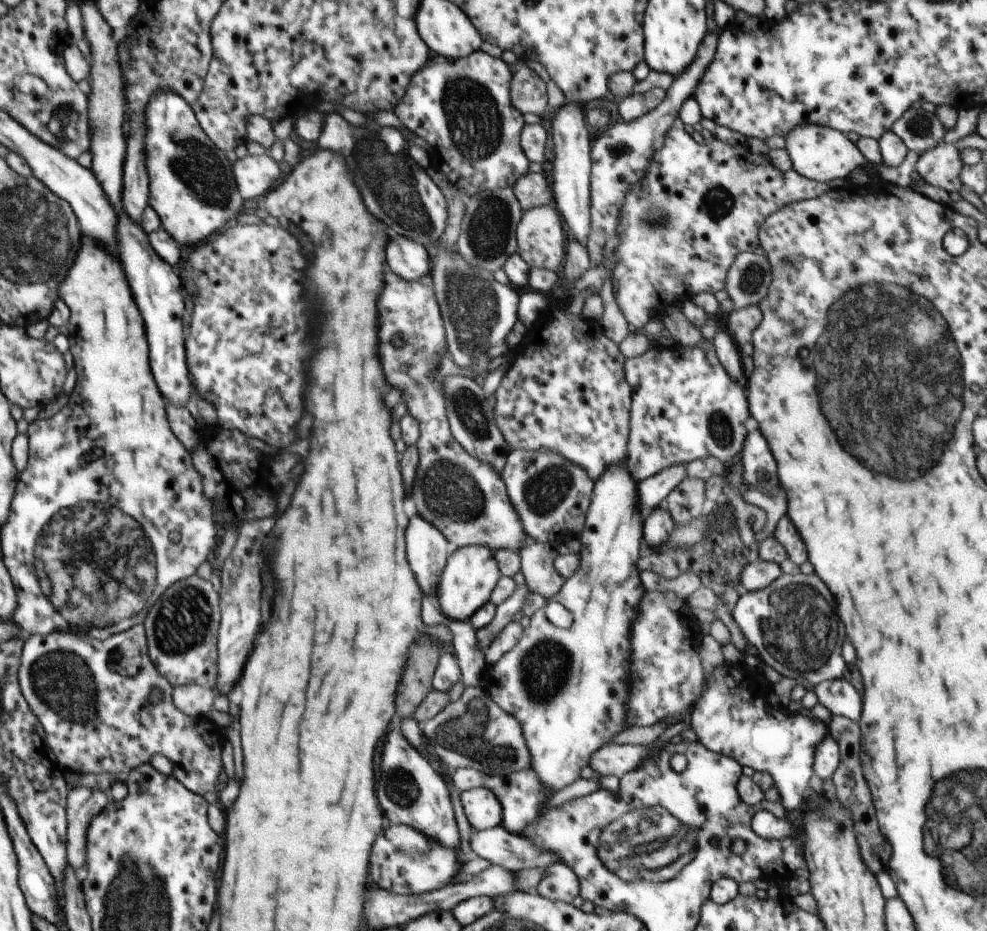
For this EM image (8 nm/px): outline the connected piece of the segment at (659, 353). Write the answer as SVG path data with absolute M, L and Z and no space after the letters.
M702 338L697 346L653 346L644 354L628 358L625 378L632 389L629 412L629 439L626 468L636 482L662 472L676 464L688 464L696 459L712 456L730 466L743 449L747 432L744 421L750 416L748 400L738 380L734 382L716 356L712 341Z

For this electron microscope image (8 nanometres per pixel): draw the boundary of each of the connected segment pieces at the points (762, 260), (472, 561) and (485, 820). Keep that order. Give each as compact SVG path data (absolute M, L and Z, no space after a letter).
M762 247L758 251L738 254L728 269L725 290L733 303L733 310L759 306L766 298L771 283L771 266Z
M486 546L453 548L438 580L435 593L436 606L446 618L468 622L476 610L480 610L490 601L492 590L496 588L500 575L494 551L490 548Z
M476 787L459 792L459 796L472 829L492 830L502 825L503 808L491 790Z

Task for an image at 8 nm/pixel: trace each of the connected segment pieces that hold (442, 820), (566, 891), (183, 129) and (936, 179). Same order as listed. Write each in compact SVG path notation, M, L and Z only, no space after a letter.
M390 732L384 744L376 796L386 814L387 824L408 824L428 838L434 838L444 848L460 847L460 834L444 778L426 755L396 732Z
M556 863L544 873L536 892L553 901L570 904L580 894L579 880L574 871L564 863Z
M158 90L146 109L146 126L149 136L146 137L146 170L149 171L149 207L152 207L160 220L162 229L166 228L172 238L187 252L198 246L200 240L206 240L210 234L224 228L224 224L232 218L236 219L238 210L242 208L242 196L238 190L237 178L230 178L230 162L224 152L206 135L200 127L190 102L177 91Z
M940 143L926 153L922 153L915 170L922 180L946 192L960 192L964 187L960 182L960 171L963 167L960 151L954 143Z

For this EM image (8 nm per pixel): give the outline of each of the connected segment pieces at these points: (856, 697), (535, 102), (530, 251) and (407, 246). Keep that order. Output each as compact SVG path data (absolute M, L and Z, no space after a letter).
M844 678L820 682L813 691L818 702L832 715L840 715L859 722L862 710L862 694Z
M520 63L510 81L510 100L522 114L540 115L547 106L546 82L526 64Z
M553 205L530 208L523 212L516 230L517 253L529 264L529 268L558 270L566 252L566 233L561 215Z
M390 238L386 246L386 262L394 274L408 282L431 272L431 257L427 250L411 238Z

